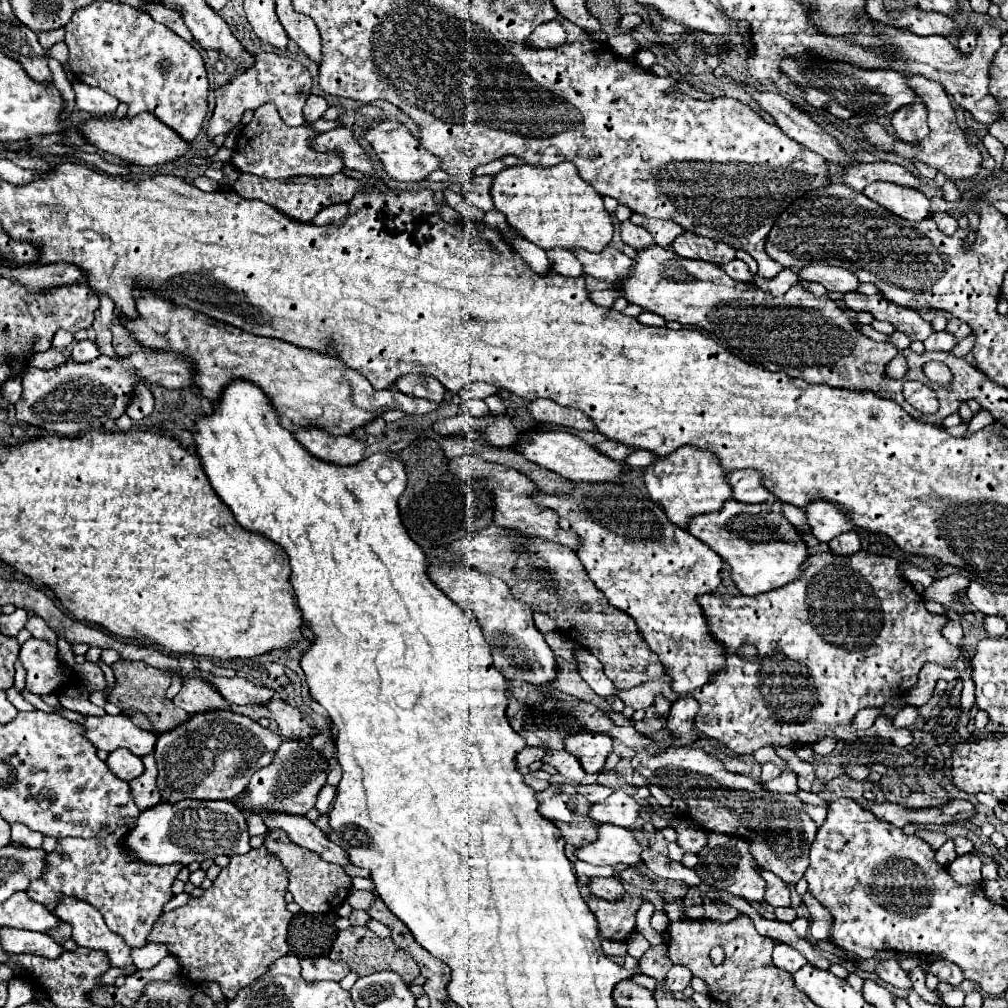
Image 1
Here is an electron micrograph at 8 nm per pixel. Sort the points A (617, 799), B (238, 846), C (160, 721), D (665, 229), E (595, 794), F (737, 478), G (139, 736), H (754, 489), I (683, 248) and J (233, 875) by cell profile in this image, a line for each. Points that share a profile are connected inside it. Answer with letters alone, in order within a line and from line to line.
A
B
C
D
E
F H
G
I
J

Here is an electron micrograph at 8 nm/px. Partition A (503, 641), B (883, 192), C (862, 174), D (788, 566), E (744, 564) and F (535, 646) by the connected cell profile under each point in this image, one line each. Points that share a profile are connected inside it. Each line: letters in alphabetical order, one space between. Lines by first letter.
A F
B
C
D E

